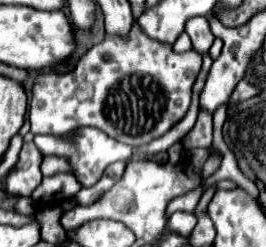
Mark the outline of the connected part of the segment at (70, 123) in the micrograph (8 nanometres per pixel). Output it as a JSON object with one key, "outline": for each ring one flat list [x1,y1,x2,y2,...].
{"outline":[[133,22,127,36,107,34,101,44,89,48,77,66,69,72,43,70,33,80,33,98,29,104,29,120,33,134,67,134,79,126,93,126,133,148,149,144,171,130,187,112,191,104,191,86,201,70,201,56,197,52,175,52,171,44,149,38,137,22]]}

